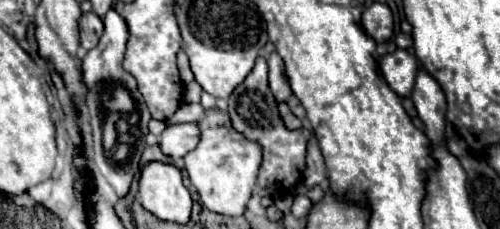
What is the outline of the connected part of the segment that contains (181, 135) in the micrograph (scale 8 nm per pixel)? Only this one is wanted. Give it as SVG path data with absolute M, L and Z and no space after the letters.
M177 124L177 126L167 126L163 130L159 146L165 156L177 160L183 158L187 152L191 152L197 142L199 142L197 124Z

